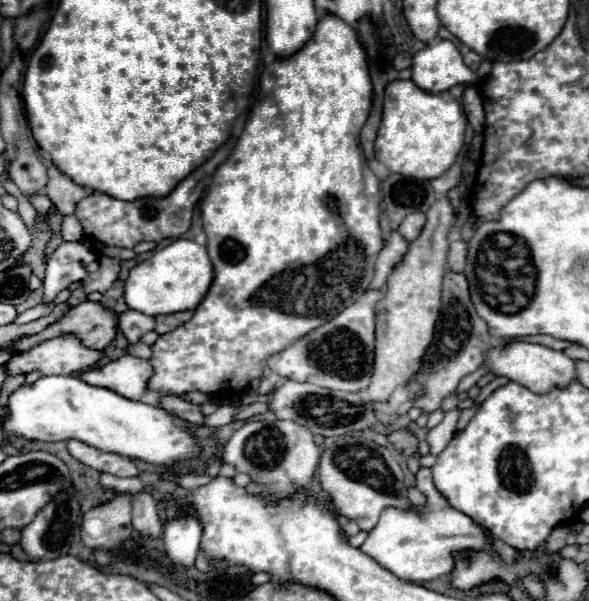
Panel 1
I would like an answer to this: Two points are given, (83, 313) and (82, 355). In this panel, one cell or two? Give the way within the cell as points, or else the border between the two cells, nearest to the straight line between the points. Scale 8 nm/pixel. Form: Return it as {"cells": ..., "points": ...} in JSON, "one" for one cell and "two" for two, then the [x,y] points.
{"cells":"two","points":[[43,342],[50,338],[62,336],[62,334],[76,334],[84,343],[84,346],[96,350],[105,350]]}

